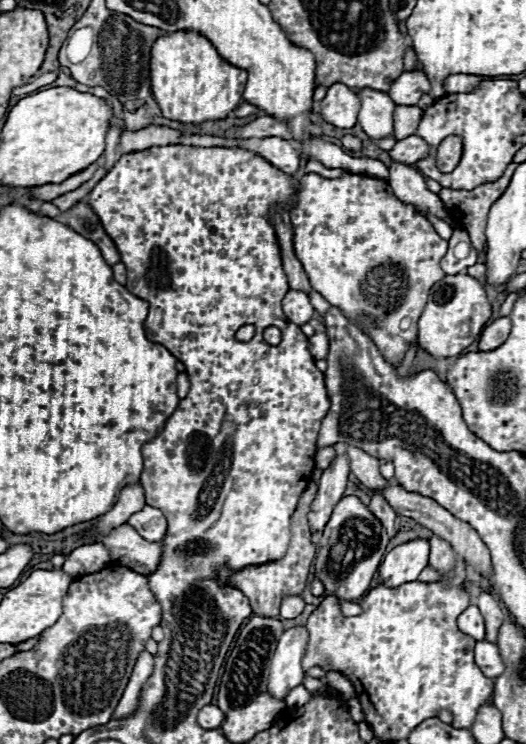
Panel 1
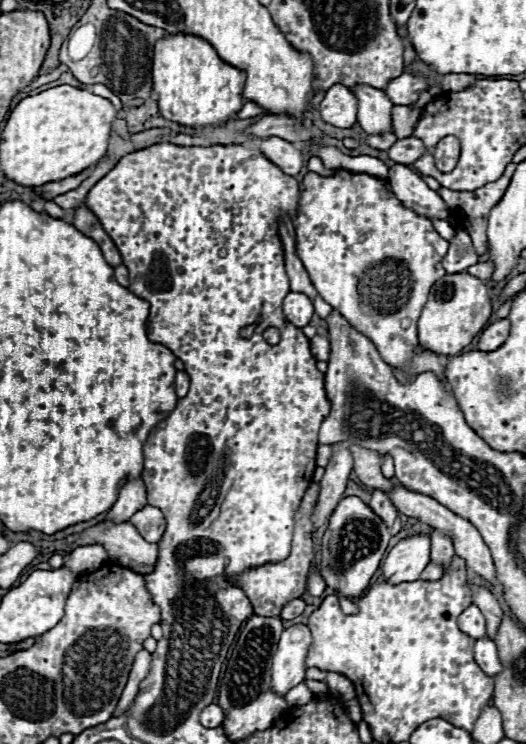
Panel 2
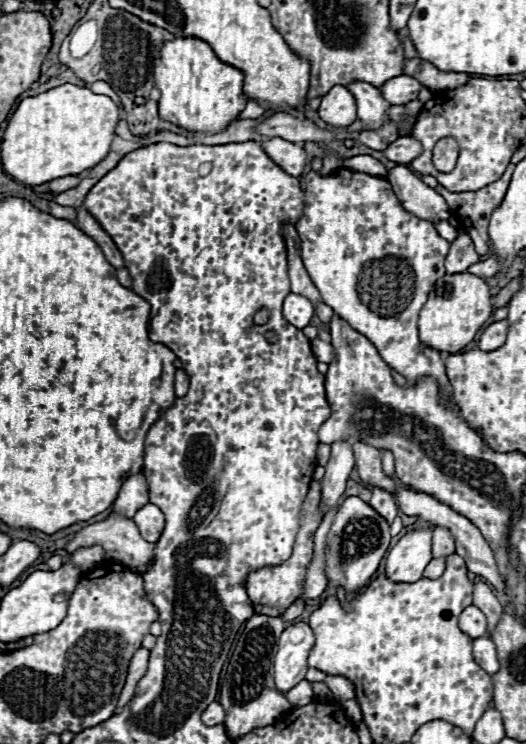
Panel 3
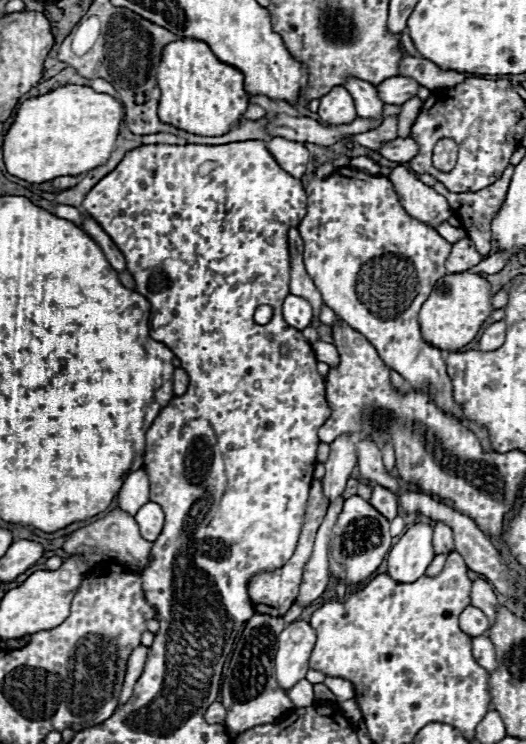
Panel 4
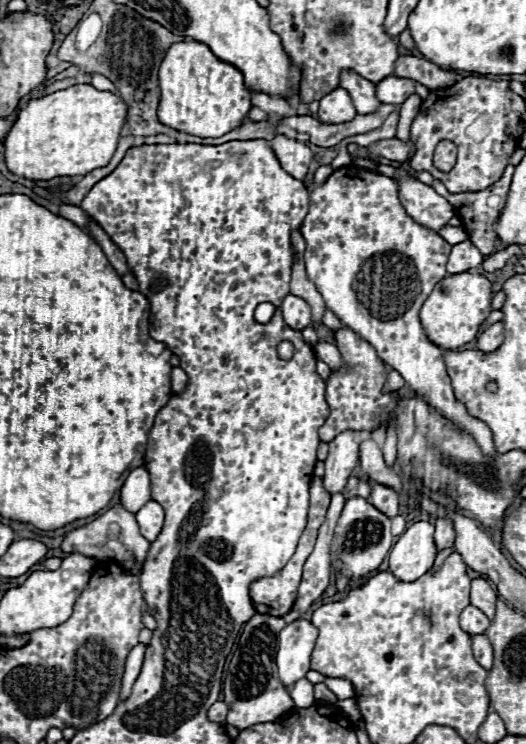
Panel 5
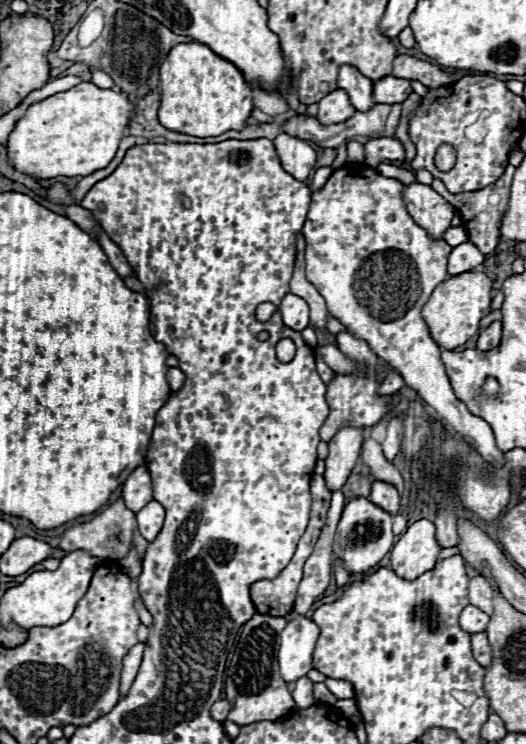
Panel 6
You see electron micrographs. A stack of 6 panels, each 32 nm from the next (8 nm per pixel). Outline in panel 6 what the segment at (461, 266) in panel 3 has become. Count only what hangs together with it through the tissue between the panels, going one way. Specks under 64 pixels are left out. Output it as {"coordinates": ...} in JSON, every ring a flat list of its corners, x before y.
{"coordinates":[[462,242,458,246,452,248,450,258,448,258,448,274,456,276,462,272,468,272,476,266,480,266,484,262,484,254,478,252,478,248,474,248,474,244,470,242]]}

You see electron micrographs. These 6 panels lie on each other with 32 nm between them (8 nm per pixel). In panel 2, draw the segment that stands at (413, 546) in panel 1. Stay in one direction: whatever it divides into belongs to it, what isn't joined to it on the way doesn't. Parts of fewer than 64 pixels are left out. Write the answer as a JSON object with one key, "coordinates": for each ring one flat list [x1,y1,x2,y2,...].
{"coordinates":[[412,536,398,542,382,562,382,576,388,584,414,582,430,562,430,536]]}

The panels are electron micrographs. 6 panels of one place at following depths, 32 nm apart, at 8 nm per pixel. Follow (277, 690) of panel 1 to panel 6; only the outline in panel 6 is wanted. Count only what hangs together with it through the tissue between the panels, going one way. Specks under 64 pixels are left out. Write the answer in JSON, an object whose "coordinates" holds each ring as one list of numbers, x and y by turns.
{"coordinates":[[304,616,292,618,280,632,278,664,284,682,292,684,312,670,312,652,318,636,318,626]]}

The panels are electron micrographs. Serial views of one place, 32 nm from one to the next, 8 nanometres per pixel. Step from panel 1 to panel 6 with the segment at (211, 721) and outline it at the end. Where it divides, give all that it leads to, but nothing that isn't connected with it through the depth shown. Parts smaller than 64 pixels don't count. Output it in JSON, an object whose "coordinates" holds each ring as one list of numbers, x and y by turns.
{"coordinates":[[218,700,218,702,210,708,210,716,212,716,214,720,218,720,218,722,224,722,226,716,228,716,228,712,230,712,230,702,228,702,228,700]]}

